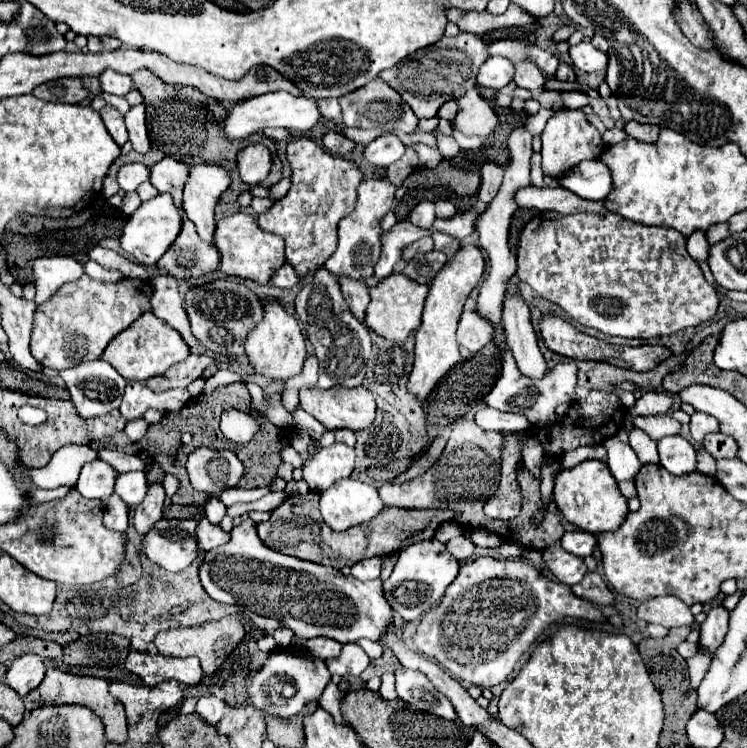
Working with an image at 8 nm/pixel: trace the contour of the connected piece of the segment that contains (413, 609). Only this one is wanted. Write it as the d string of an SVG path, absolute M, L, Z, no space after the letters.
M438 539L418 541L418 543L404 547L398 553L398 563L390 579L384 581L384 595L390 607L404 621L414 621L424 611L428 611L436 601L442 599L446 587L454 581L456 575L458 575L458 561L448 553L444 543L440 543Z

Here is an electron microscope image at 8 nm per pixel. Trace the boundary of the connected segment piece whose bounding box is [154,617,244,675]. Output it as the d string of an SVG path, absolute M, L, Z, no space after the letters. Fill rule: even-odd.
M224 617L218 621L210 621L204 623L200 627L186 627L186 629L168 629L168 631L160 631L154 639L154 645L158 647L158 651L162 655L172 655L172 657L198 657L202 663L202 671L204 675L212 675L212 671L216 671L224 659L234 651L234 647L242 641L244 637L244 627L236 617Z

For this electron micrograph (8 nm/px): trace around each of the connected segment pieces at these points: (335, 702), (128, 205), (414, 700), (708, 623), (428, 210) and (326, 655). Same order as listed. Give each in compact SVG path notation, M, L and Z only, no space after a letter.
M330 683L330 685L324 689L322 697L320 697L320 707L326 709L326 711L334 717L334 721L336 721L338 725L348 725L348 723L342 719L342 715L340 715L340 701L342 701L340 689L338 689L334 683Z
M132 191L132 193L126 193L124 195L124 201L122 201L122 211L124 211L124 215L132 215L138 207L140 207L140 197L138 197L138 193L136 191Z
M398 667L396 669L396 691L400 699L414 705L416 709L440 715L442 719L448 719L448 721L454 721L458 717L450 699L444 697L430 683L430 679L420 671Z
M716 605L708 611L706 621L700 625L700 643L712 653L722 645L722 639L728 631L728 617L730 613L724 609L724 605Z
M422 201L422 203L418 203L418 205L412 209L412 213L410 213L408 219L410 219L416 227L420 227L420 229L432 227L432 223L434 223L434 219L436 219L436 215L434 215L434 203L432 203L432 201Z
M328 637L308 639L308 651L316 657L322 657L322 659L330 659L330 657L340 655L340 649L342 649L342 643L336 643Z

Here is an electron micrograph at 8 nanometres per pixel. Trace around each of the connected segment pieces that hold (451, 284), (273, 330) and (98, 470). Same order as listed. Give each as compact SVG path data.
M462 245L462 249L442 267L440 275L434 277L426 305L422 315L422 325L416 331L416 351L414 351L414 367L408 377L406 389L418 397L426 399L436 383L460 361L460 351L456 343L456 327L462 315L462 307L470 295L470 291L478 285L484 273L484 257L476 245Z
M262 299L264 301L264 319L258 323L256 329L250 331L244 349L248 355L248 365L252 369L254 375L262 375L268 379L268 383L264 385L264 397L270 399L276 393L284 391L284 383L290 377L300 375L302 367L304 367L304 359L306 359L306 345L304 345L304 337L300 331L300 325L296 321L296 317L288 315L286 309L280 303L274 303L270 299Z
M92 461L82 467L76 489L86 499L108 499L114 493L118 471L106 461Z

